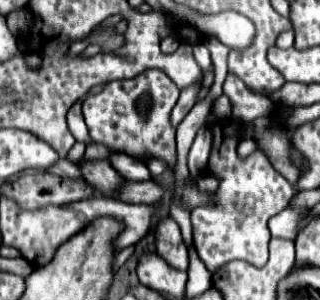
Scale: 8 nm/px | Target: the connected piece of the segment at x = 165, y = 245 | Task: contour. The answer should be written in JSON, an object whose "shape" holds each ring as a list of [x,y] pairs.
{"shape":[[[163,217],[155,227],[155,235],[157,235],[157,253],[171,267],[175,267],[179,271],[187,271],[189,269],[189,253],[181,239],[179,225],[171,217]]]}

